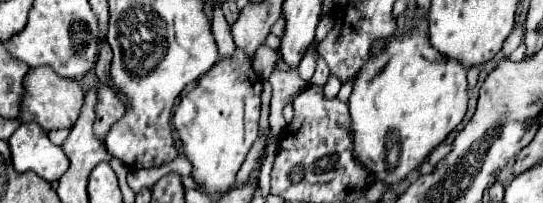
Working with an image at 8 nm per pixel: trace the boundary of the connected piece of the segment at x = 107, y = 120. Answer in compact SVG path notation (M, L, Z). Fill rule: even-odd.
M98 85L98 103L96 103L96 121L94 121L94 133L98 139L104 139L110 125L116 123L120 117L124 117L124 107L120 105L116 93L108 85Z

